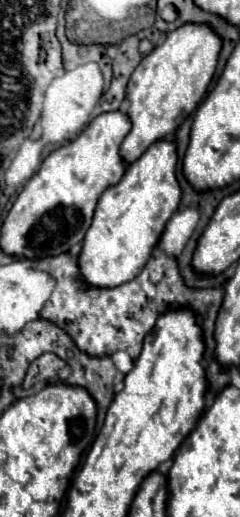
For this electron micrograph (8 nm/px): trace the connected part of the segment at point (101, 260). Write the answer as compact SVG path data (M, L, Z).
M156 141L148 151L126 167L120 183L108 187L96 205L92 225L82 241L78 255L80 275L90 287L118 287L144 267L166 221L178 209L180 185L176 181L176 145L174 141Z

